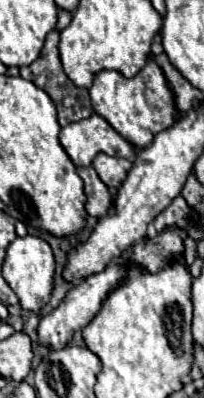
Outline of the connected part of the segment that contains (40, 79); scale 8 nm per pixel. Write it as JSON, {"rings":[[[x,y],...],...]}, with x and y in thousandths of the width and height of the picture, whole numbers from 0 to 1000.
{"rings":[[[250,78],[221,98],[221,118],[201,128],[201,138],[181,143],[181,153],[162,153],[142,163],[152,173],[152,188],[162,188],[162,209],[181,219],[201,219],[270,259],[279,279],[289,279],[289,314],[319,319],[338,309],[368,309],[368,304],[397,304],[397,299],[426,299],[436,289],[456,289],[456,269],[446,269],[446,254],[436,254],[436,229],[426,224],[397,224],[377,219],[309,178],[309,163],[299,163],[299,148],[289,148],[289,78]]]}

